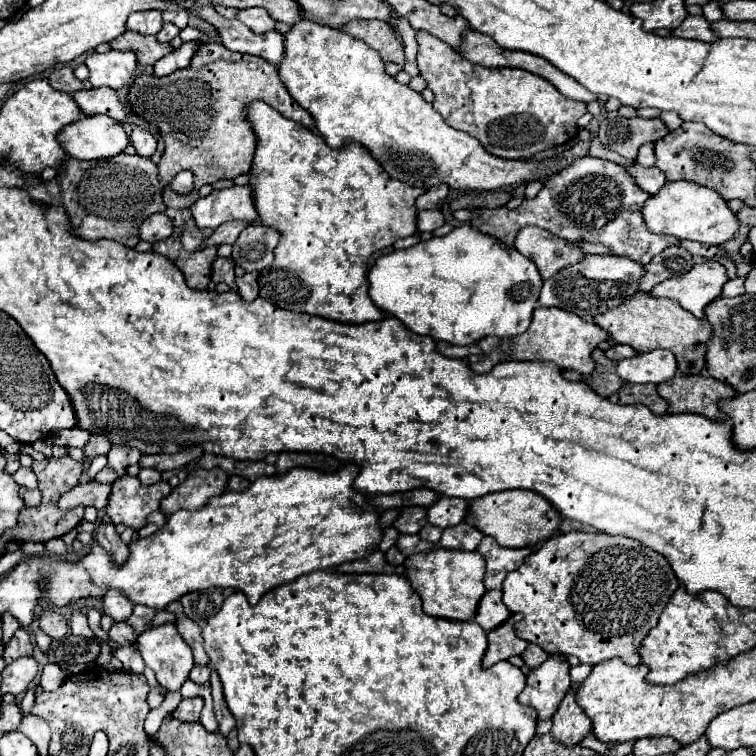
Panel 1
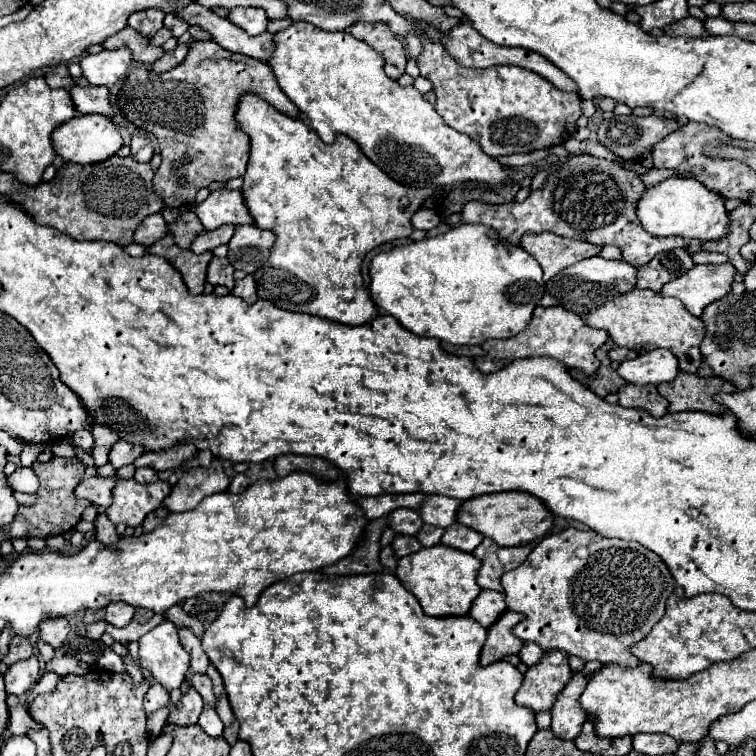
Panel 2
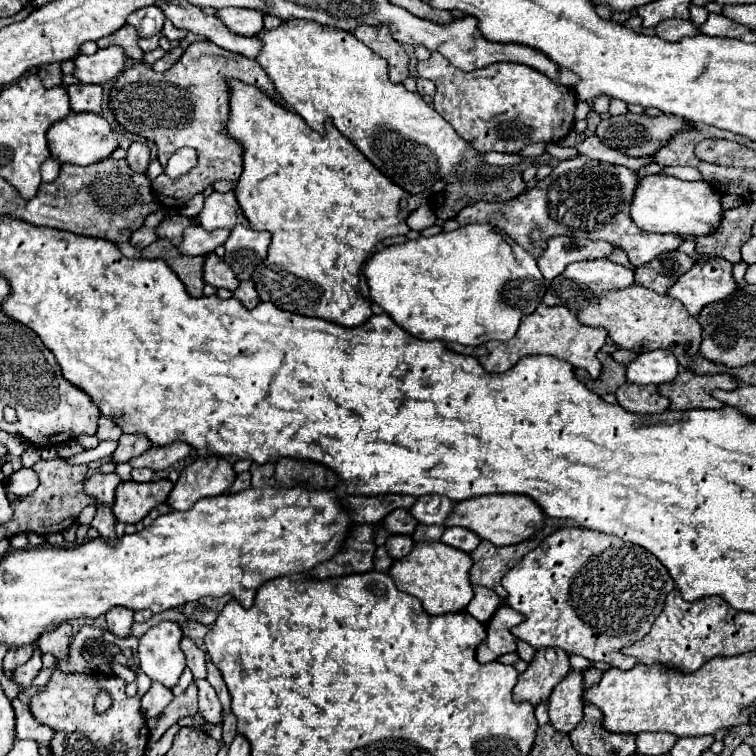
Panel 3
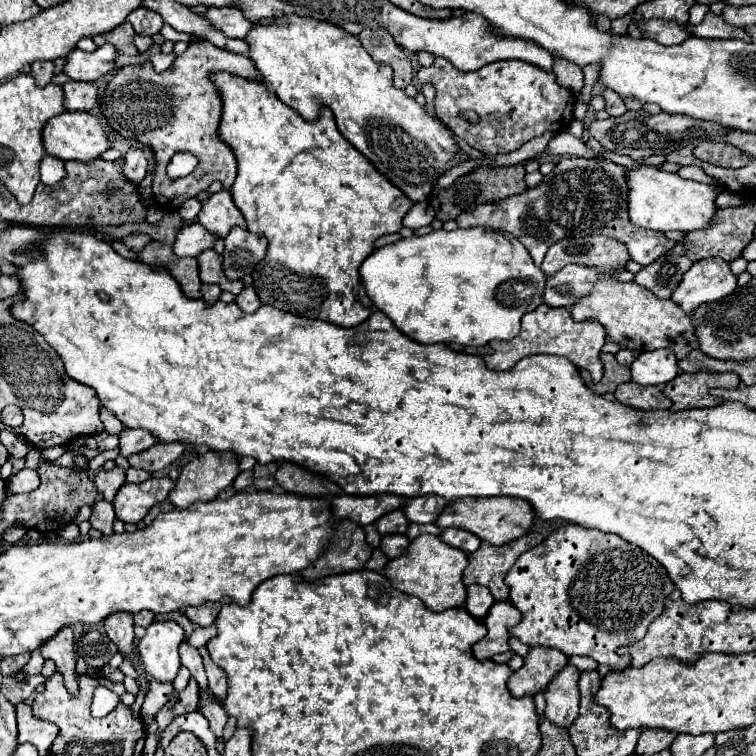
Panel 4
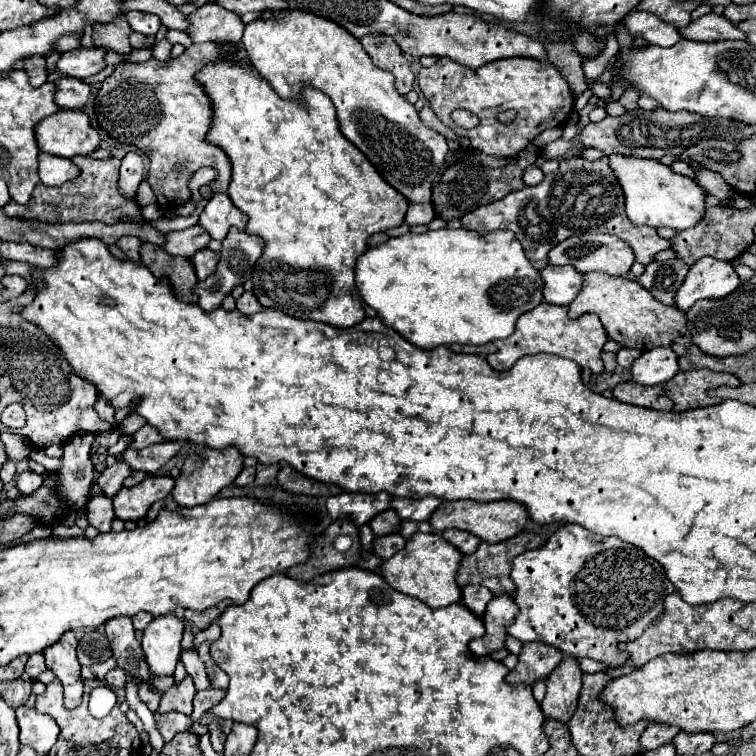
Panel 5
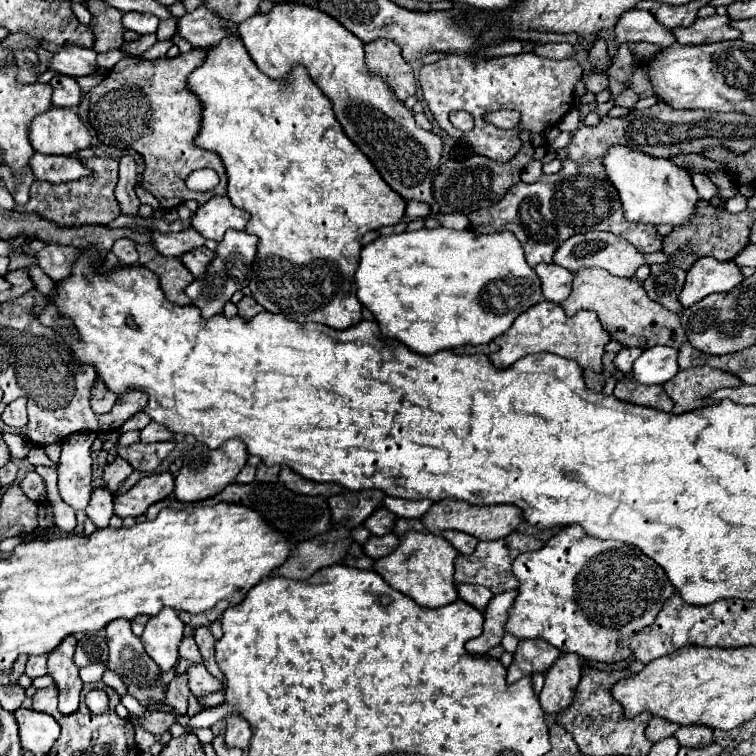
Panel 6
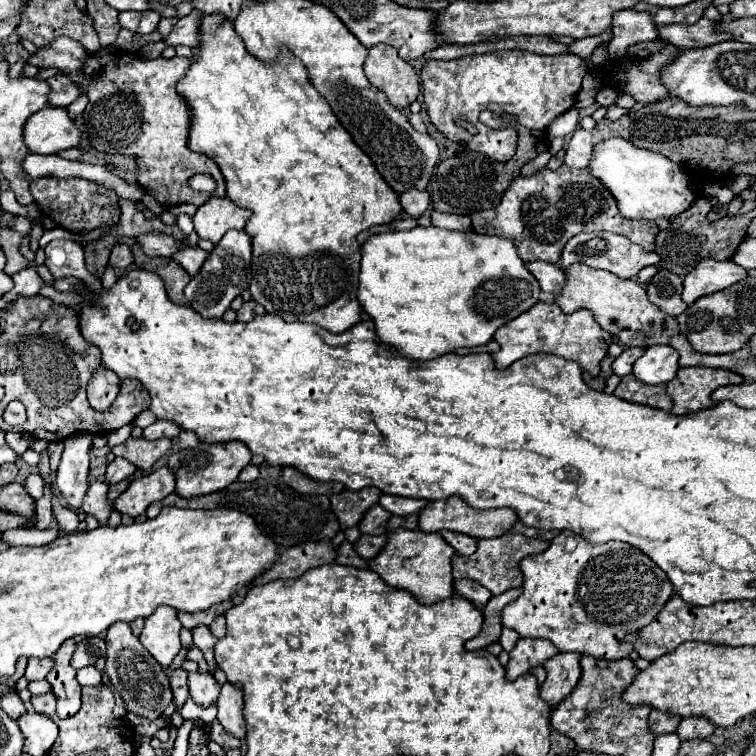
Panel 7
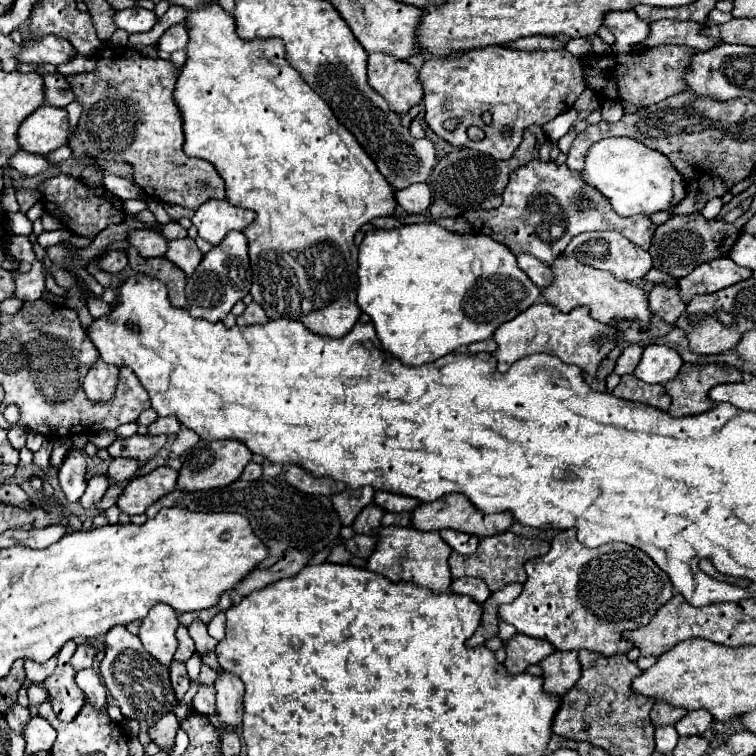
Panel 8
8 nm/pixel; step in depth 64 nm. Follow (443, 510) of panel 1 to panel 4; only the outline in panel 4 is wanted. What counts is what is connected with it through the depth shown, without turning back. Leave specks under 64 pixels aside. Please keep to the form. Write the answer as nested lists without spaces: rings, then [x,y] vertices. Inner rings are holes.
[[[422,496],[422,498],[412,498],[406,502],[406,506],[402,506],[406,518],[410,522],[418,522],[418,524],[432,524],[438,520],[440,512],[446,508],[446,500],[442,496]]]

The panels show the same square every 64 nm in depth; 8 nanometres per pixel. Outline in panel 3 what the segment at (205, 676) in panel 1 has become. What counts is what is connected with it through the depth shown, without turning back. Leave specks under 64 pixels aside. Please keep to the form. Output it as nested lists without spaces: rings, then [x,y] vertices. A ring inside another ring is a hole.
[[[206,678],[194,680],[194,682],[198,686],[198,696],[200,696],[200,714],[210,722],[220,722],[222,720],[222,706],[218,702],[214,688],[208,684]]]

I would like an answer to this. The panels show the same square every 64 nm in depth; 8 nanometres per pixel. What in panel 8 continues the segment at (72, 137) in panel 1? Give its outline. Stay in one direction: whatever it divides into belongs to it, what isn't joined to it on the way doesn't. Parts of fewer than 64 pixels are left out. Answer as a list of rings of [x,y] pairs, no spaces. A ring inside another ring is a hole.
[[[48,104],[32,112],[18,130],[18,142],[22,150],[46,156],[52,150],[70,142],[72,130],[64,108],[52,108]]]

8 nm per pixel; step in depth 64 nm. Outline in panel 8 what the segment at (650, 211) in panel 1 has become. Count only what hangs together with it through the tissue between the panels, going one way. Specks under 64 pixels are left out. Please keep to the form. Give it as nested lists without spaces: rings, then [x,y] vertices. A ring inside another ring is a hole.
[[[604,138],[592,144],[582,176],[590,186],[608,196],[612,208],[620,216],[652,216],[656,212],[666,212],[686,196],[684,178],[672,168],[672,162],[664,154],[646,148],[632,138]]]

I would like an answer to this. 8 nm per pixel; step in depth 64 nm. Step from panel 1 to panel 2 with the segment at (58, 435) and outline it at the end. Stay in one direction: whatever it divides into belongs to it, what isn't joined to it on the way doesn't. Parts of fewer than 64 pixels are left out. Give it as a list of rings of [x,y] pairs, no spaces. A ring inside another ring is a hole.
[[[80,430],[80,432],[74,432],[74,434],[66,436],[64,440],[66,440],[68,444],[72,444],[72,446],[78,446],[78,448],[82,448],[82,450],[92,450],[92,446],[94,446],[92,434],[90,434],[88,430]]]

